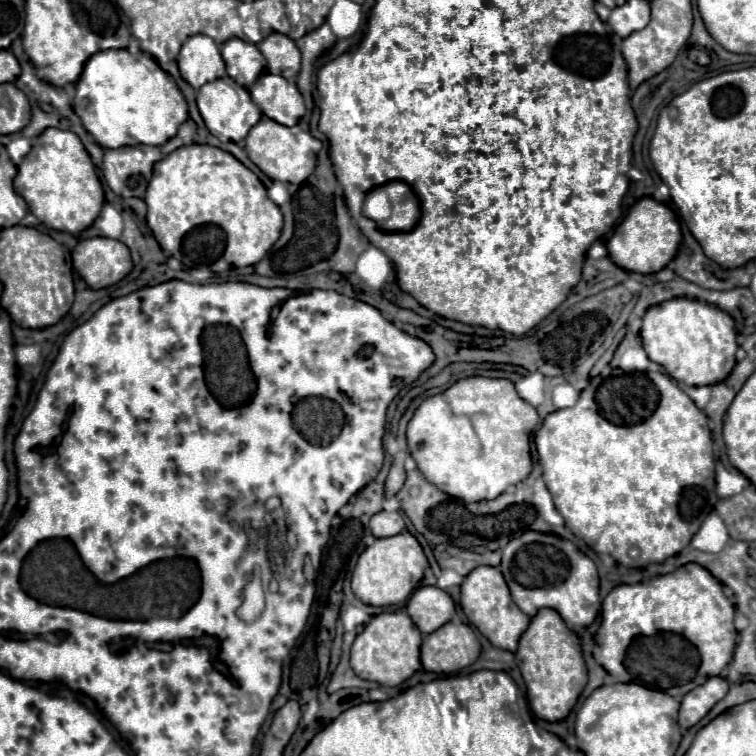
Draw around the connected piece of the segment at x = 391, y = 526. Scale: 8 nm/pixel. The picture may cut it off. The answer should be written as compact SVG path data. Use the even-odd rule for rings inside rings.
M377 512L371 518L371 532L375 538L387 538L387 536L395 536L399 532L403 532L405 522L403 516L399 512Z

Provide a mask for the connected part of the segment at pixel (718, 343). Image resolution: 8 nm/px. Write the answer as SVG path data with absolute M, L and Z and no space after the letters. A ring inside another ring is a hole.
M673 298L651 306L643 316L641 338L647 356L665 366L671 378L687 386L723 382L735 366L735 352L739 348L731 316L713 304L689 298Z

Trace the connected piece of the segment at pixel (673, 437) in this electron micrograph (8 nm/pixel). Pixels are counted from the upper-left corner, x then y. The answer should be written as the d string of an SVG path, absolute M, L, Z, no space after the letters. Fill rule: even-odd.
M649 372L649 378L645 374L621 374L603 380L595 398L601 414L609 422L593 408L571 406L551 412L535 434L539 462L543 466L543 480L565 524L597 554L609 554L619 564L633 568L661 564L679 554L685 546L689 546L691 536L699 530L707 512L711 512L713 502L717 502L715 460L711 450L713 442L711 430L707 428L707 416L669 376Z

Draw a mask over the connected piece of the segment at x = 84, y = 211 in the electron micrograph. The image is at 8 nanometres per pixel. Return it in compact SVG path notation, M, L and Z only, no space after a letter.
M47 128L35 138L31 152L19 164L13 184L15 192L23 196L29 210L47 228L63 232L81 232L89 228L105 202L103 186L97 178L97 172L93 174L93 162L85 146L73 132L59 128Z

